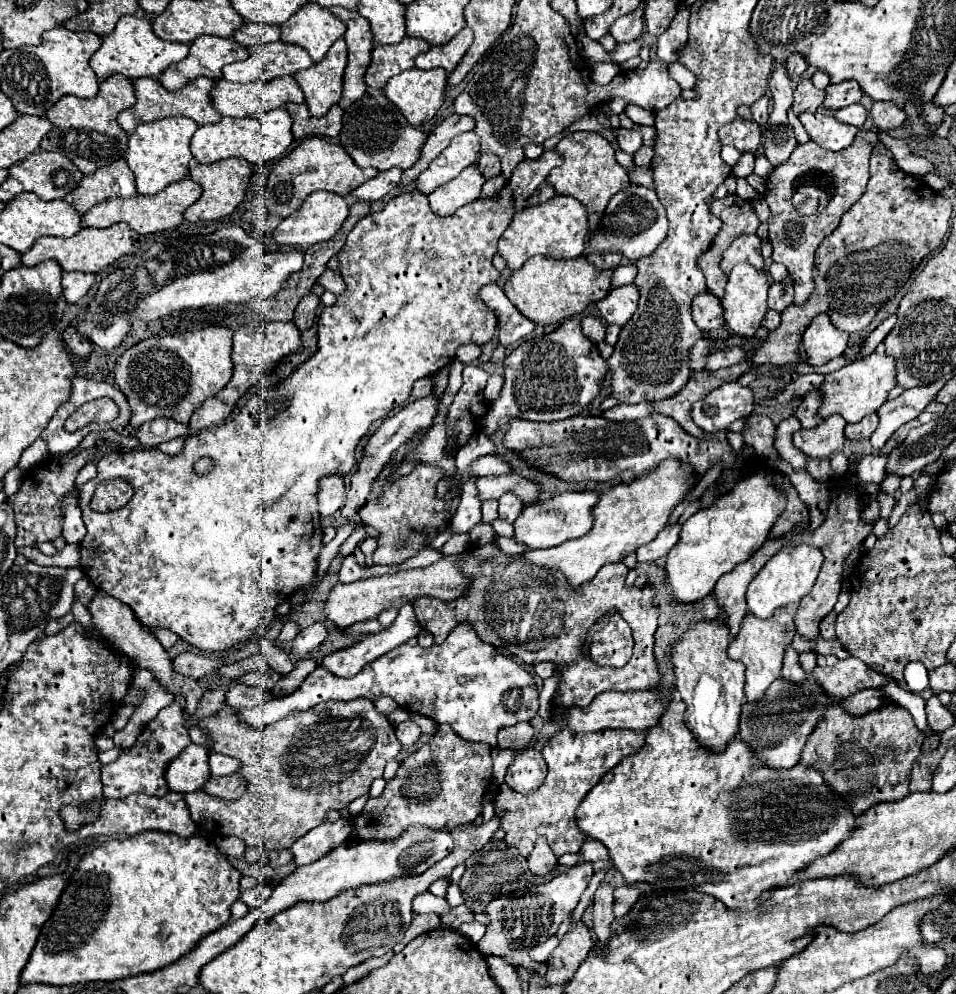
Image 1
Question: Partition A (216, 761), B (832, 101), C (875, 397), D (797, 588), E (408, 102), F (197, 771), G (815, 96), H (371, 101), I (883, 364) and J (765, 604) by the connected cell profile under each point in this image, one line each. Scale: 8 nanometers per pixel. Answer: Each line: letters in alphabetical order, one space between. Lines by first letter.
A
B
C I
D J
E
F
G
H

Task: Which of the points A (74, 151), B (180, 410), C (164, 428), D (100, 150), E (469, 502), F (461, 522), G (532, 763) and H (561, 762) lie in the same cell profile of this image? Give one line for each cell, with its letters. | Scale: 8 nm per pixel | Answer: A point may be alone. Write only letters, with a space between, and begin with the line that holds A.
A D
B
C
E F
G
H

